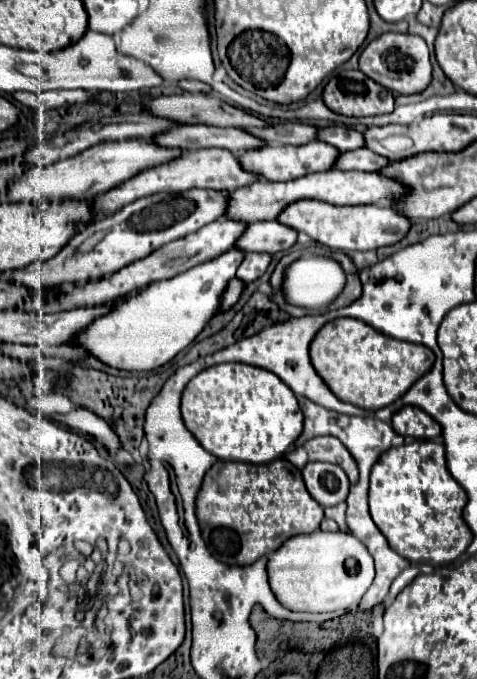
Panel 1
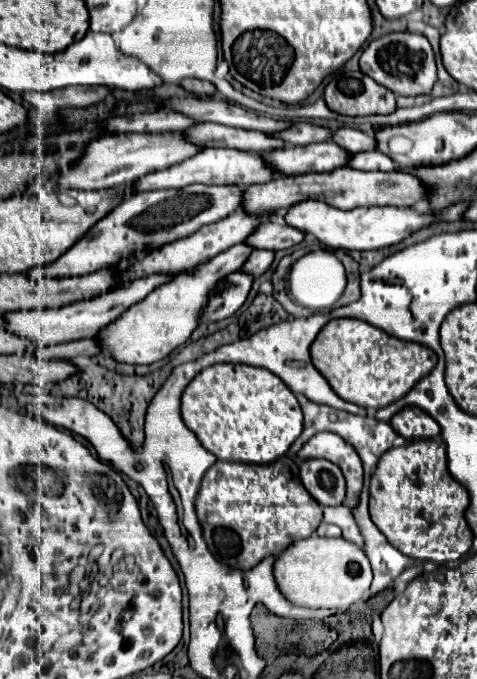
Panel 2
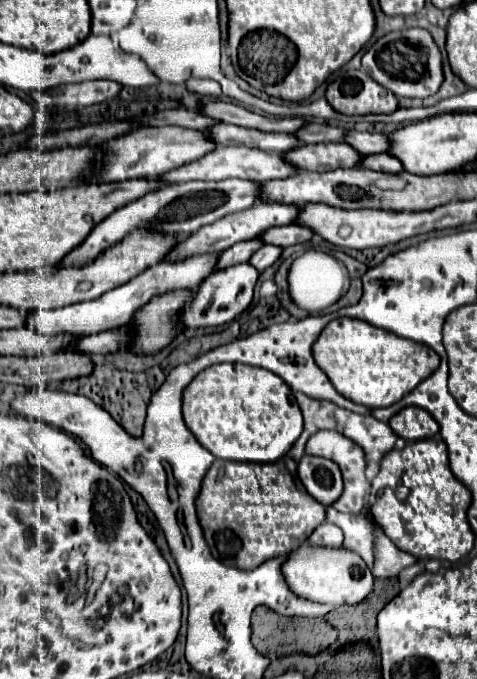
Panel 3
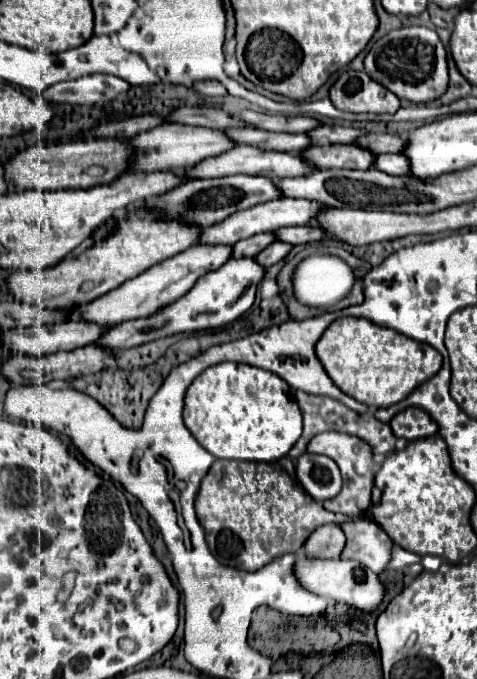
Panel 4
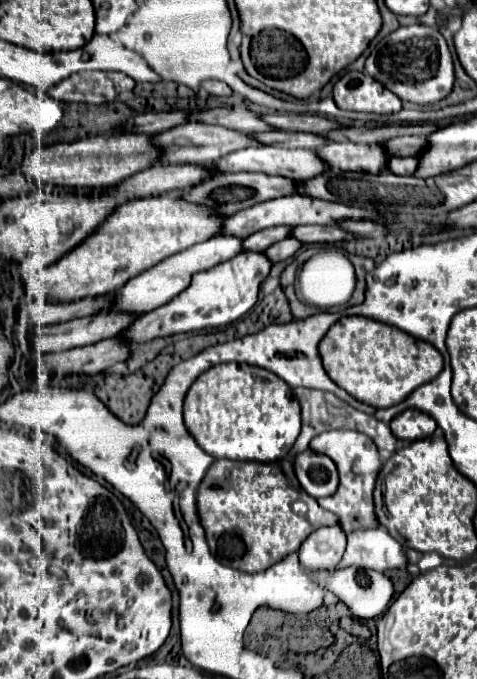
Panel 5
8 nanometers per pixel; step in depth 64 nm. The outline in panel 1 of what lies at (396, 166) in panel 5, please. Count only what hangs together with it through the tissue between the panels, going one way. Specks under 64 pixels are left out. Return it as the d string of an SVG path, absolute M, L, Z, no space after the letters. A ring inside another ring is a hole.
M360 148L360 150L352 150L352 152L342 152L336 168L340 170L362 170L362 172L380 172L382 168L386 168L390 162L384 160L384 156L376 156L376 152L368 150L368 148Z

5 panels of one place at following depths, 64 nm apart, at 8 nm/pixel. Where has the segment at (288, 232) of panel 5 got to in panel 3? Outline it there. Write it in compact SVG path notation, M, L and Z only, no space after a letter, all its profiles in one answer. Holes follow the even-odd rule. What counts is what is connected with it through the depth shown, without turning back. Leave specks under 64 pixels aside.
M252 238L252 240L244 240L244 242L238 242L234 244L232 248L224 250L220 254L220 260L218 260L218 268L228 268L232 264L240 264L240 262L248 262L250 256L260 250L264 246L262 238Z

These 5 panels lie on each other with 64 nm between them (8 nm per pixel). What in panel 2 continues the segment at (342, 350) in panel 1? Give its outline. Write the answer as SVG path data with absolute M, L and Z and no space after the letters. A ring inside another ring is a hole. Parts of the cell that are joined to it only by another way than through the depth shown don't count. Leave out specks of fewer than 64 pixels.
M354 318L330 320L310 346L310 354L312 364L320 370L340 398L368 410L384 408L406 396L418 384L418 380L432 372L438 360L436 352L430 348L418 342L394 338L384 330Z

